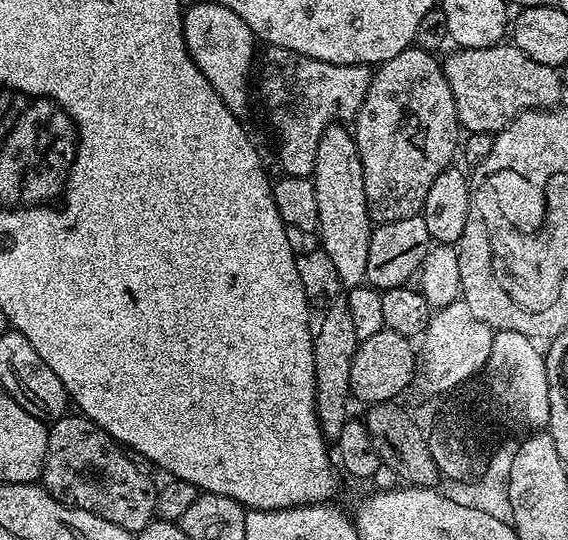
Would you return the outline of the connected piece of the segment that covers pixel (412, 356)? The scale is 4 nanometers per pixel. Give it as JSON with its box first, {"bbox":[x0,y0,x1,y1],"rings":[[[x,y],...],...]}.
{"bbox":[350,330,419,404],"rings":[[[380,330],[375,336],[367,336],[357,343],[357,351],[351,360],[350,395],[364,404],[391,402],[412,384],[419,370],[419,354],[414,343],[399,336],[399,332]]]}

